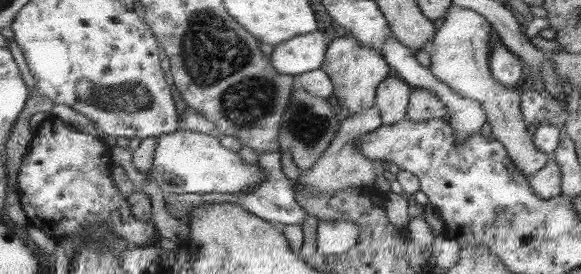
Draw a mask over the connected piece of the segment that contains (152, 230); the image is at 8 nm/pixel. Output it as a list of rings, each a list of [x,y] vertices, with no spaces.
[[[48,119],[43,120],[21,169],[19,192],[31,224],[45,231],[52,238],[60,236],[60,240],[64,240],[64,236],[68,238],[70,234],[78,234],[88,226],[97,224],[108,226],[108,230],[113,235],[116,234],[117,237],[126,239],[136,246],[146,244],[152,234],[157,239],[158,233],[154,220],[140,221],[136,218],[135,214],[131,213],[131,205],[115,185],[111,172],[113,167],[111,148],[106,146],[99,137],[78,131],[76,127],[62,119],[54,122],[54,129],[51,129],[51,126]]]

